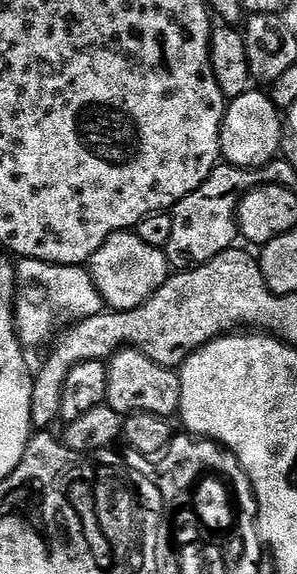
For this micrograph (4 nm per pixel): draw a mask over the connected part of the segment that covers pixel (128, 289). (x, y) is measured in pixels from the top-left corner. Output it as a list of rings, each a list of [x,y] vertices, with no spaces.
[[[134,230],[113,233],[113,237],[93,253],[89,270],[104,304],[113,311],[137,309],[137,305],[149,301],[149,297],[153,297],[169,277],[166,250],[145,245]]]

